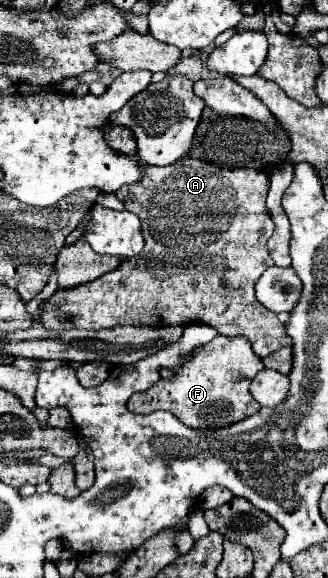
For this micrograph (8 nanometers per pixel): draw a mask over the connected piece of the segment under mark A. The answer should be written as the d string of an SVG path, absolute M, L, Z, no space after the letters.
M194 157L178 159L176 163L172 163L168 167L156 167L156 165L148 165L148 163L140 161L140 167L144 171L142 181L136 187L120 187L116 197L124 203L126 211L136 213L140 217L140 221L142 221L142 233L144 233L144 239L146 239L142 255L138 255L134 259L128 259L128 261L122 261L118 269L94 279L92 283L82 283L82 285L72 287L72 289L56 289L56 293L42 303L42 317L40 317L42 325L50 327L54 331L68 329L68 327L100 331L100 329L110 329L110 327L116 327L116 325L152 325L152 327L172 325L172 327L182 327L182 325L190 325L190 323L204 323L204 325L212 325L224 337L238 337L238 335L246 337L252 343L252 351L258 357L266 357L266 355L270 355L270 353L274 353L274 351L278 351L282 347L288 347L290 341L286 339L286 331L282 331L284 325L278 321L276 313L268 311L254 295L254 283L258 281L258 277L268 267L274 265L270 261L270 255L268 255L268 249L266 249L266 241L274 233L274 223L266 213L266 195L268 195L268 187L270 187L268 175L264 171L258 171L258 169L218 167L218 165L212 165L212 163L206 163L202 159L194 159Z

